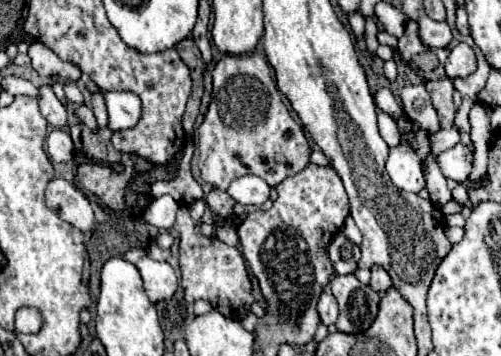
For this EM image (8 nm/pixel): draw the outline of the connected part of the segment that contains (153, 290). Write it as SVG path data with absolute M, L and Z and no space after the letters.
M131 248L123 254L123 258L139 268L145 284L145 292L151 302L169 300L175 294L179 282L175 270L167 262L151 260L143 248Z

